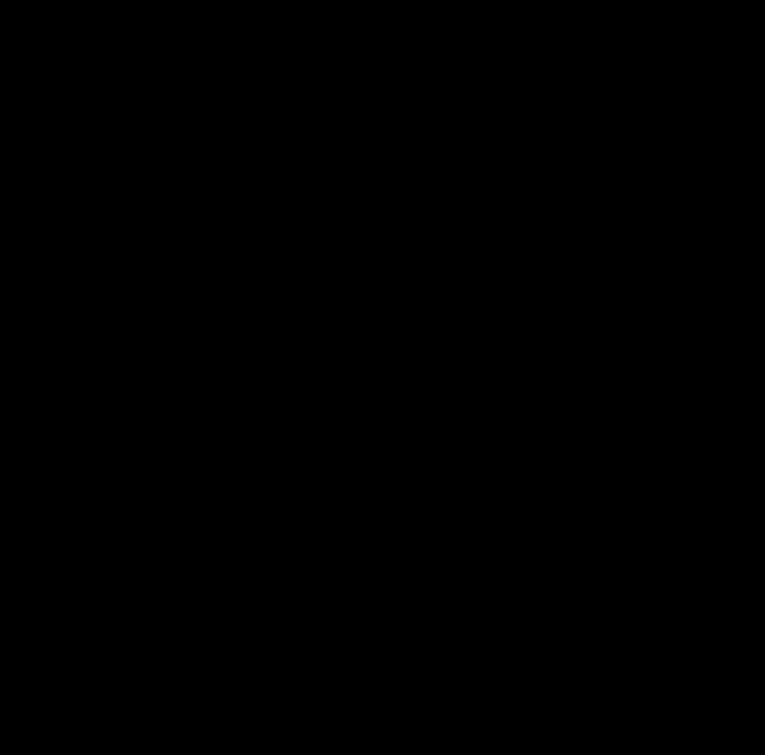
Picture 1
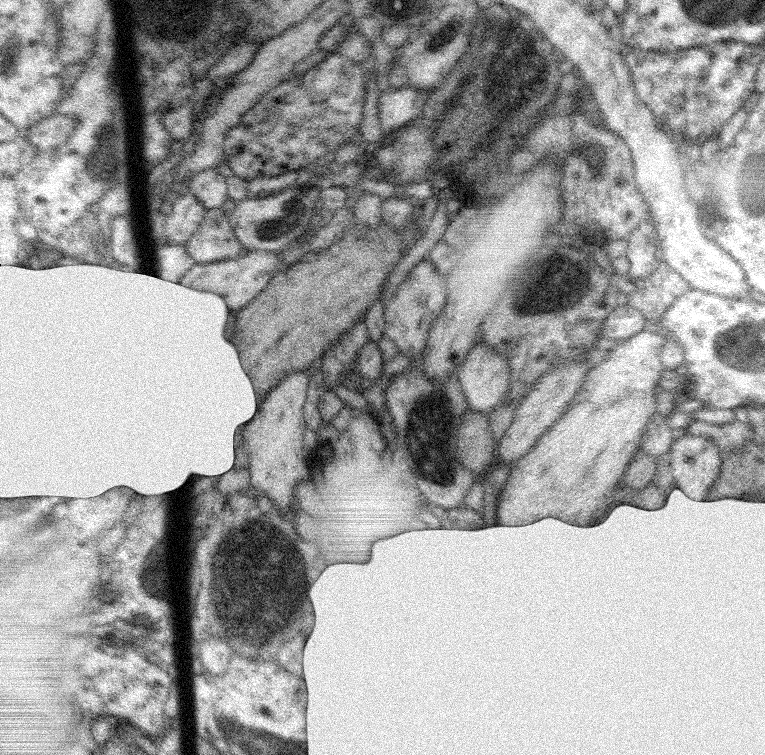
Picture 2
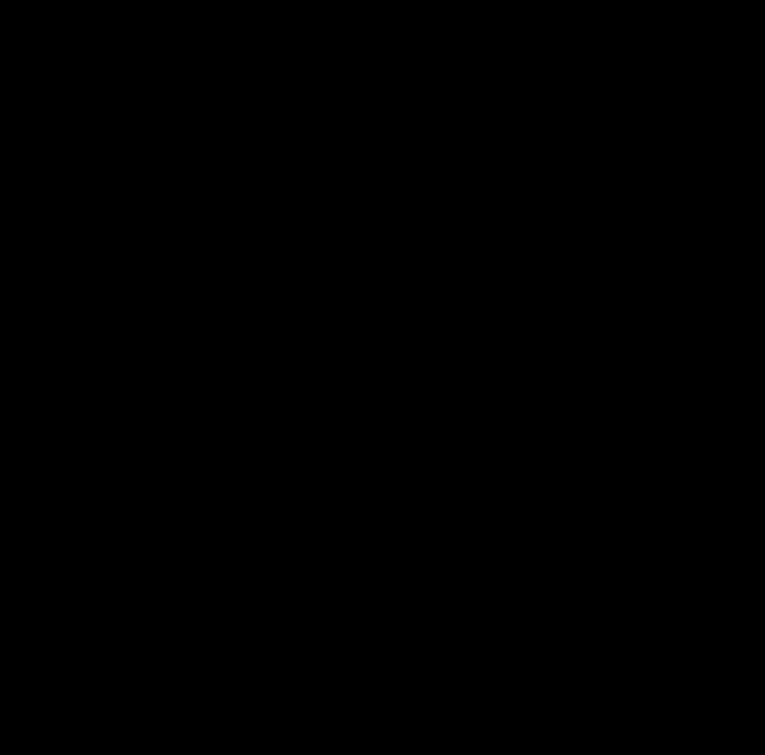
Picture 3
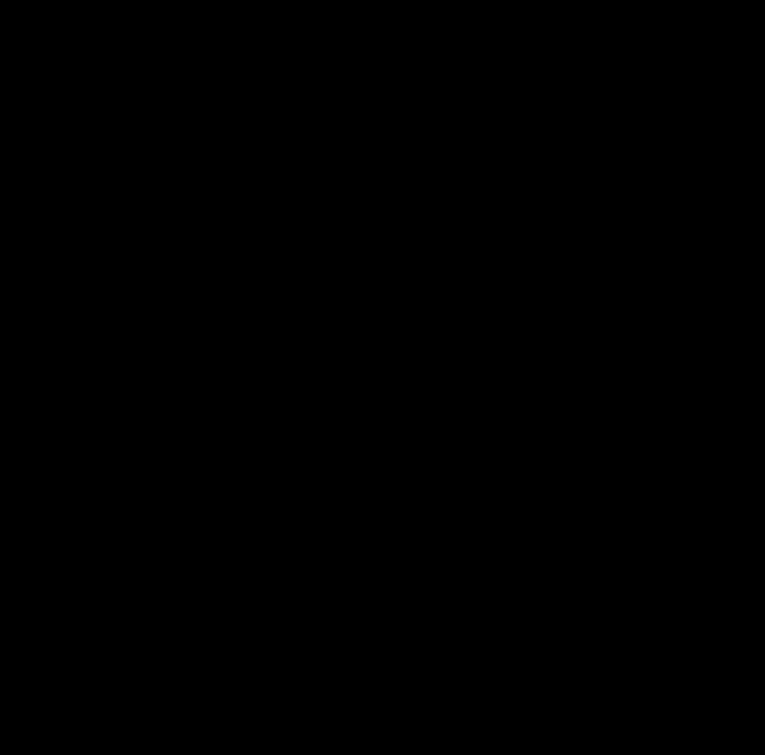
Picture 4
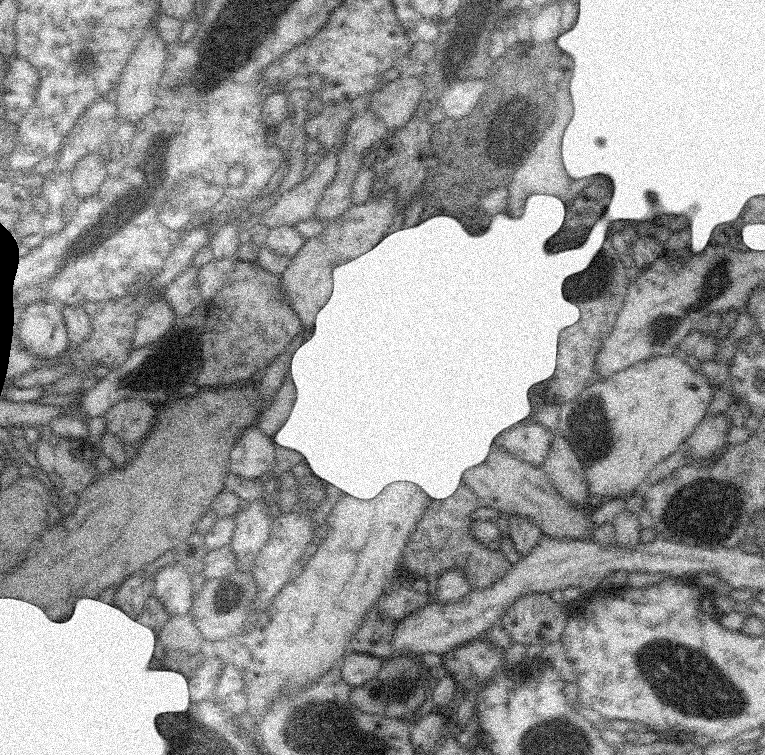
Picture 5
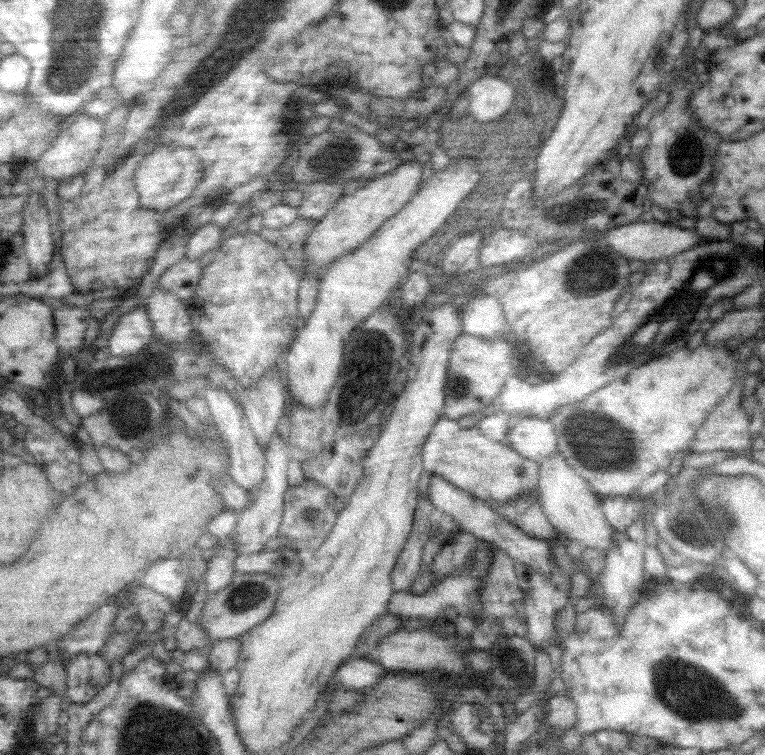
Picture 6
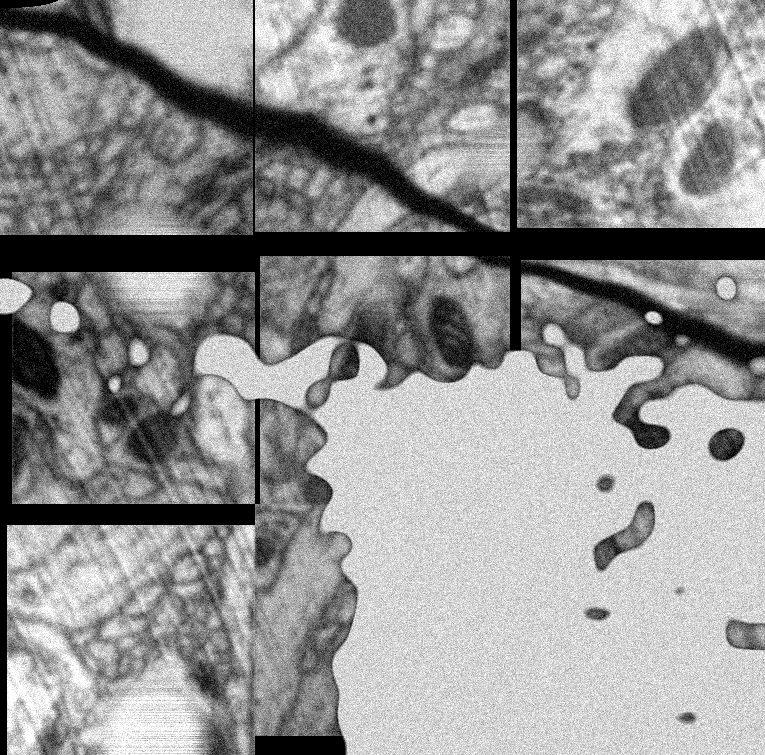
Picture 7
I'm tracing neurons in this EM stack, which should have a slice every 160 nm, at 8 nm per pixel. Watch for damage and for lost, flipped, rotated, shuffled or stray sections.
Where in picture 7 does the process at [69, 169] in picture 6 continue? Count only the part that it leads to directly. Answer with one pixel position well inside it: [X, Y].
[113, 95]

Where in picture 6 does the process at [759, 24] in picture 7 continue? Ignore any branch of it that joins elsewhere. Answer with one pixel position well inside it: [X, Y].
[716, 11]

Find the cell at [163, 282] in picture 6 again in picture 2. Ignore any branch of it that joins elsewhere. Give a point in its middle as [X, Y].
[214, 242]

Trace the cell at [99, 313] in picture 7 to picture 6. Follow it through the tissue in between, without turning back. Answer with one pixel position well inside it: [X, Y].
[36, 222]

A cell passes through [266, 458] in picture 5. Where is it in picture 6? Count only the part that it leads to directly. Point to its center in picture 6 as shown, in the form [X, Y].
[246, 461]

